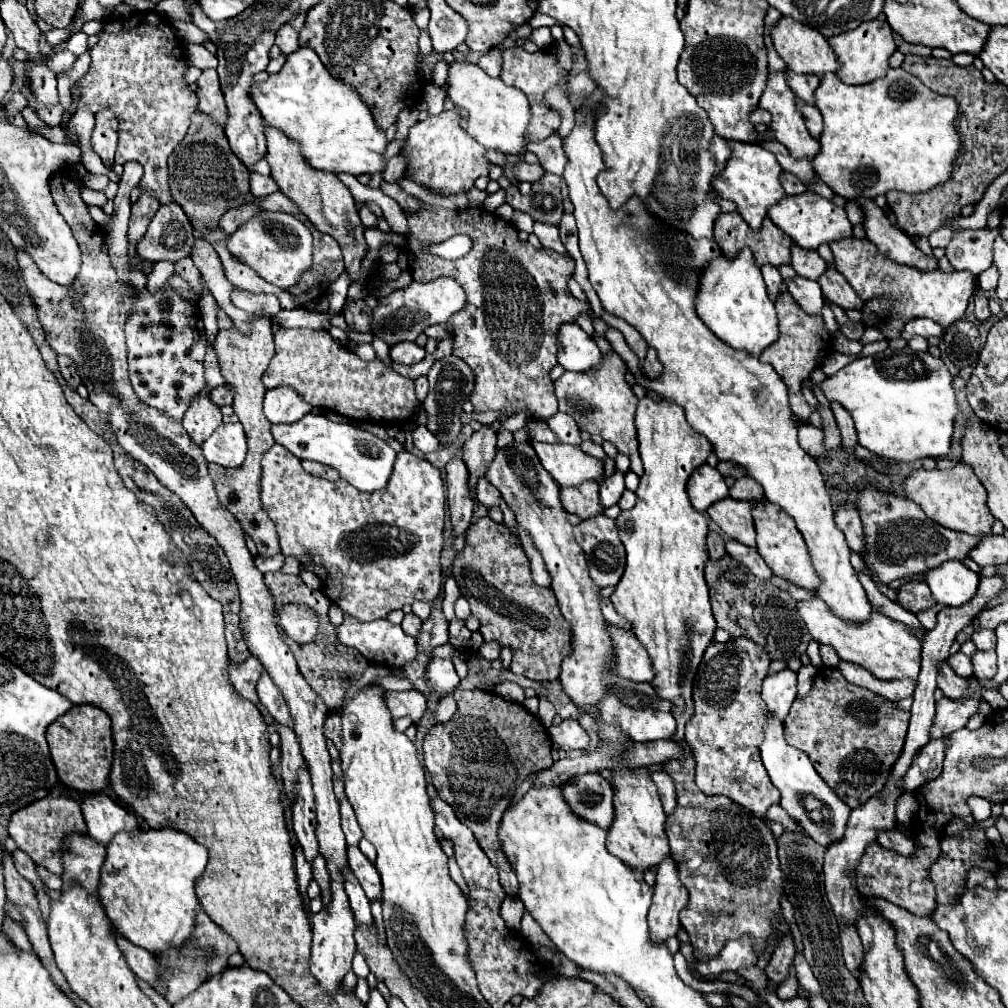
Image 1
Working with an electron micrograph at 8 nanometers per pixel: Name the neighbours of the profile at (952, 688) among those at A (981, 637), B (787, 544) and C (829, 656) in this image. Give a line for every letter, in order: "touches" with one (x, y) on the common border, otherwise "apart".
A: apart
B: apart
C: apart

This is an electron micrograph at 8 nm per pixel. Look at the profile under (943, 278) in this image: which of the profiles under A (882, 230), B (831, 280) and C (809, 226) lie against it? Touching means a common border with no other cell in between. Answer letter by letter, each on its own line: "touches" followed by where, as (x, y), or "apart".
A: touches (896, 261)
B: touches (848, 283)
C: touches (840, 239)

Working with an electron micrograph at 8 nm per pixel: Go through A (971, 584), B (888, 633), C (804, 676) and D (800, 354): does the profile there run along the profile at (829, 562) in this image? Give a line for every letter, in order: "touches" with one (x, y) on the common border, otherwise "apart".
A: apart
B: touches (836, 615)
C: apart
D: touches (781, 381)

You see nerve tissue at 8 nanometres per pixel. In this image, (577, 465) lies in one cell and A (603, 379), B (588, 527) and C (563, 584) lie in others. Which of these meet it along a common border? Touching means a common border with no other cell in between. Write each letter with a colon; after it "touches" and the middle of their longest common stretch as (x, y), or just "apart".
A: apart
B: apart
C: touches (544, 467)

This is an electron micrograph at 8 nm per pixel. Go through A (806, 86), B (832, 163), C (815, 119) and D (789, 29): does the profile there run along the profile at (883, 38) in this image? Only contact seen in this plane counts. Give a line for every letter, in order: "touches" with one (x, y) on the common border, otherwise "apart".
A: apart
B: touches (860, 83)
C: apart
D: touches (834, 54)

